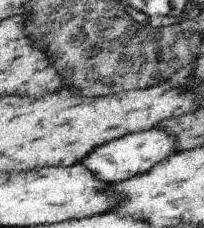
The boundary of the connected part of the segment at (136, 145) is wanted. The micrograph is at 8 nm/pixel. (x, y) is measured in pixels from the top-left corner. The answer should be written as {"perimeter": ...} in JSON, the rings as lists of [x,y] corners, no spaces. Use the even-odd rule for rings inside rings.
{"perimeter":[[[152,128],[125,135],[120,139],[94,148],[81,163],[84,164],[98,180],[110,184],[130,180],[130,178],[134,178],[134,176],[138,176],[138,174],[144,174],[144,172],[148,172],[154,164],[164,162],[166,158],[176,153],[178,153],[178,151],[175,150],[175,139],[166,135],[161,129]]]}

